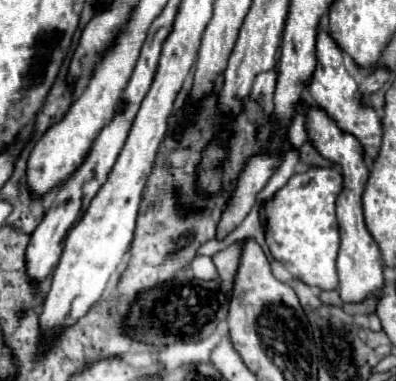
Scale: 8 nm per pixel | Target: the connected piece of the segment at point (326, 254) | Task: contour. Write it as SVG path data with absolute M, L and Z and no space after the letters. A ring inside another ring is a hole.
M337 166L329 168L311 168L303 174L293 174L289 182L267 202L267 246L277 262L281 262L293 278L303 280L309 286L319 286L321 290L335 290L339 286L337 278L337 252L339 252L339 226L335 216L335 200L343 190L343 174Z

